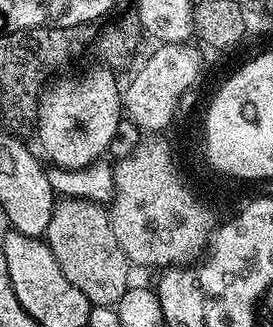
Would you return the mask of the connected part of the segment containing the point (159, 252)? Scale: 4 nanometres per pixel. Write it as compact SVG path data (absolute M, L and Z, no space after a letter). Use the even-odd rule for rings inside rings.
M141 140L125 157L119 158L114 165L114 196L110 202L110 216L114 239L118 239L118 247L128 256L133 266L141 262L149 264L168 264L168 261L188 260L203 245L210 224L210 214L193 200L191 193L184 188L168 160L174 152L172 145L164 141Z

